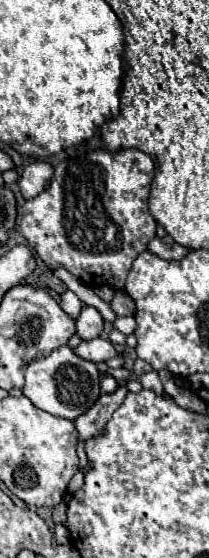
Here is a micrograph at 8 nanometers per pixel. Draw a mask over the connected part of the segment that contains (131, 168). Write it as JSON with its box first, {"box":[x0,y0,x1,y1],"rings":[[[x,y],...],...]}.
{"box":[20,148,156,290],"rings":[[[138,148],[120,152],[94,150],[82,158],[62,160],[54,170],[50,186],[36,198],[26,200],[22,206],[20,232],[50,268],[64,266],[92,288],[108,284],[116,290],[124,290],[134,258],[144,252],[148,242],[156,236],[156,220],[148,210],[148,190],[152,178],[154,162]]]}

